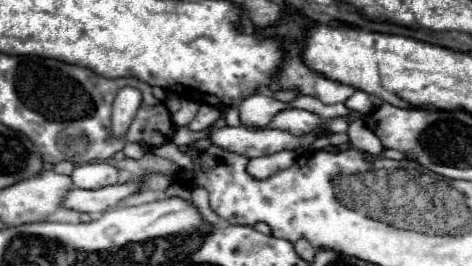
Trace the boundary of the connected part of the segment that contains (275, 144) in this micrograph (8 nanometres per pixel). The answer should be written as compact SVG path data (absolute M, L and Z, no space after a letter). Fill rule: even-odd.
M224 126L224 128L212 128L210 140L212 144L226 148L228 152L238 152L244 154L248 158L256 158L256 156L266 156L266 154L276 154L280 150L292 150L298 146L306 146L314 140L316 136L292 136L286 130L278 130L278 128L266 128L266 130L258 130L252 132L246 126Z

